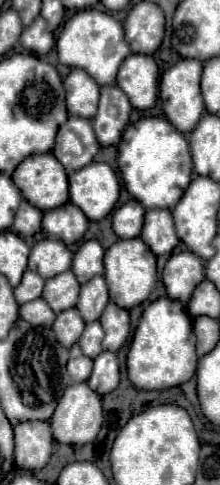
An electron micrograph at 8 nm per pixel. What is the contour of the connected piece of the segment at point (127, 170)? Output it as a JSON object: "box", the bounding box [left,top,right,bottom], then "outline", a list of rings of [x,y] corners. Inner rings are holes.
{"box":[118,117,192,209],"outline":[[[146,117],[126,127],[118,145],[118,167],[128,193],[146,207],[172,209],[192,181],[192,157],[186,137],[162,117]]]}

